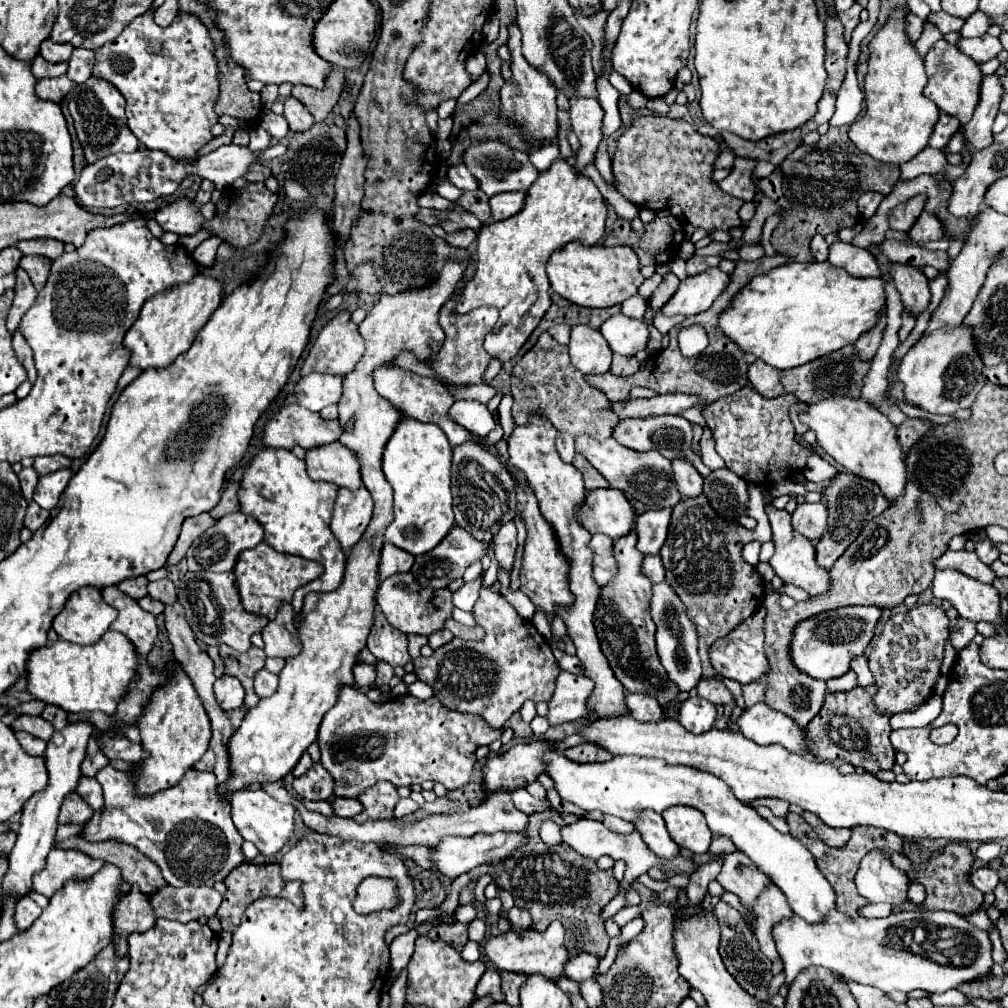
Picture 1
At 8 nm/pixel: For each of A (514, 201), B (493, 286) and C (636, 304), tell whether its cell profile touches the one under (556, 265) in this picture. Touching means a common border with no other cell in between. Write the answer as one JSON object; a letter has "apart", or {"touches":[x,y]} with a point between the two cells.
{"A":"apart","B":{"touches":[560,248]},"C":{"touches":[627,298]}}

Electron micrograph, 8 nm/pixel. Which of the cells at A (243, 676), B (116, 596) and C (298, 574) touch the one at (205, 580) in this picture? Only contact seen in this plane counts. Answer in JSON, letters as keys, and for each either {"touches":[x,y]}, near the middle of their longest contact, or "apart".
{"A":{"touches":[235,649]},"B":"apart","C":{"touches":[241,601]}}

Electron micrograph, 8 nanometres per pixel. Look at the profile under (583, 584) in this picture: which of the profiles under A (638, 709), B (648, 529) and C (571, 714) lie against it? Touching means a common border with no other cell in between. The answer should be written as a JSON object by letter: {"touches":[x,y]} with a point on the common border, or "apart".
{"A":{"touches":[626,704]},"B":"apart","C":{"touches":[591,693]}}

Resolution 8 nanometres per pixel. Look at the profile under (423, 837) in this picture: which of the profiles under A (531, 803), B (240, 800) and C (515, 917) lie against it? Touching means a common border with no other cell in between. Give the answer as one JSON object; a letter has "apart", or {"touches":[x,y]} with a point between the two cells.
{"A":{"touches":[516,806]},"B":{"touches":[280,800]},"C":"apart"}

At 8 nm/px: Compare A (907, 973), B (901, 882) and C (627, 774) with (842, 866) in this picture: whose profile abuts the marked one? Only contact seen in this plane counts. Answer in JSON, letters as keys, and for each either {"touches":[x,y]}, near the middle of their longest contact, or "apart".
{"A":{"touches":[846,914]},"B":{"touches":[858,868]},"C":{"touches":[817,867]}}

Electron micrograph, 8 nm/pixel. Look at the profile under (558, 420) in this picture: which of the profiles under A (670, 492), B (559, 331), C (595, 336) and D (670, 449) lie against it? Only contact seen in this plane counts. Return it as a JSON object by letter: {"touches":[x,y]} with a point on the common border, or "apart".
{"A":{"touches":[593,436]},"B":{"touches":[555,339]},"C":{"touches":[573,364]},"D":{"touches":[614,426]}}

